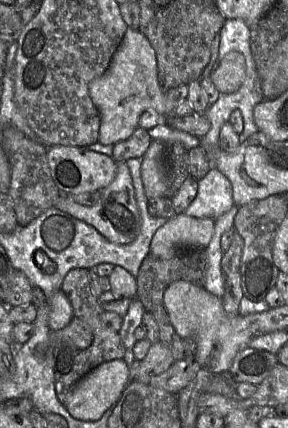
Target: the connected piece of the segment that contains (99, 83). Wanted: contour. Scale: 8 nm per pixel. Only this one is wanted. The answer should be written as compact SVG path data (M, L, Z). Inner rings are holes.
M127 28L108 68L89 83L88 91L100 115L98 142L114 145L132 135L145 111L155 110L161 117L173 115L177 105L187 99L188 85L165 90L158 81L156 54L150 42L139 30Z

